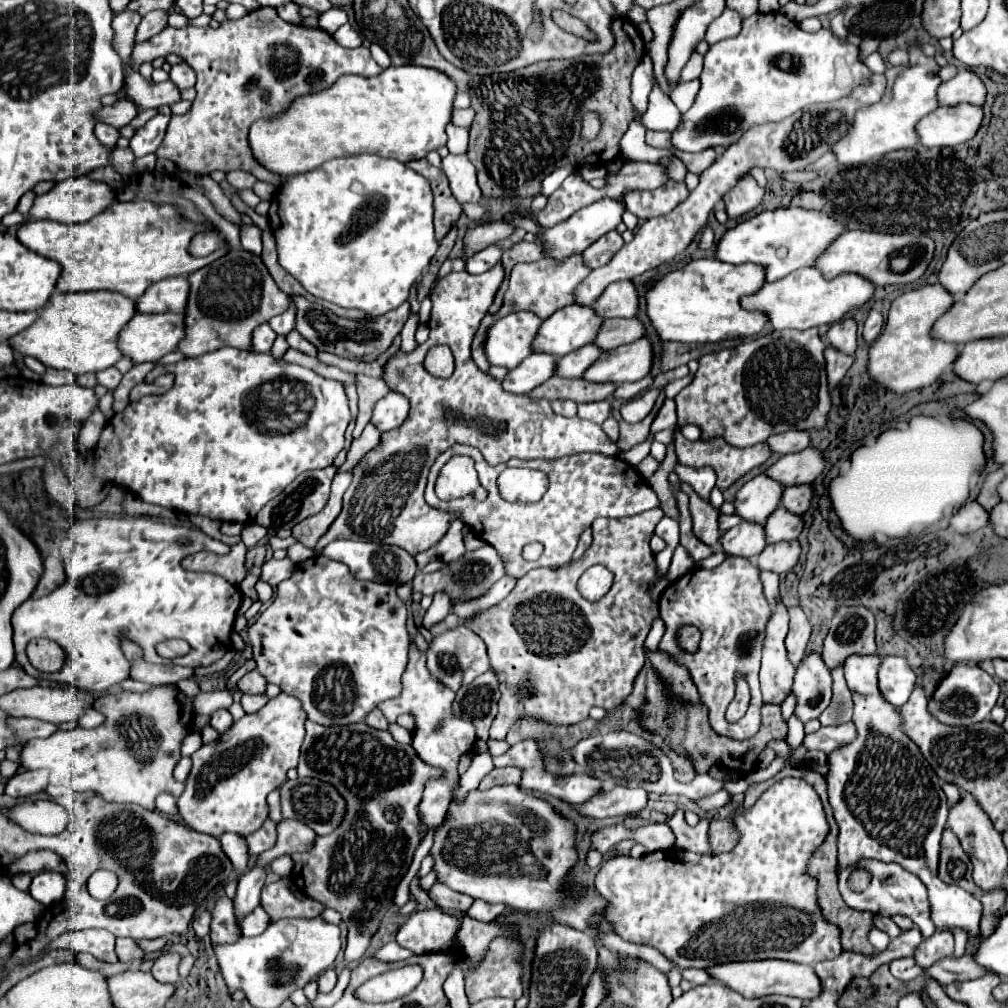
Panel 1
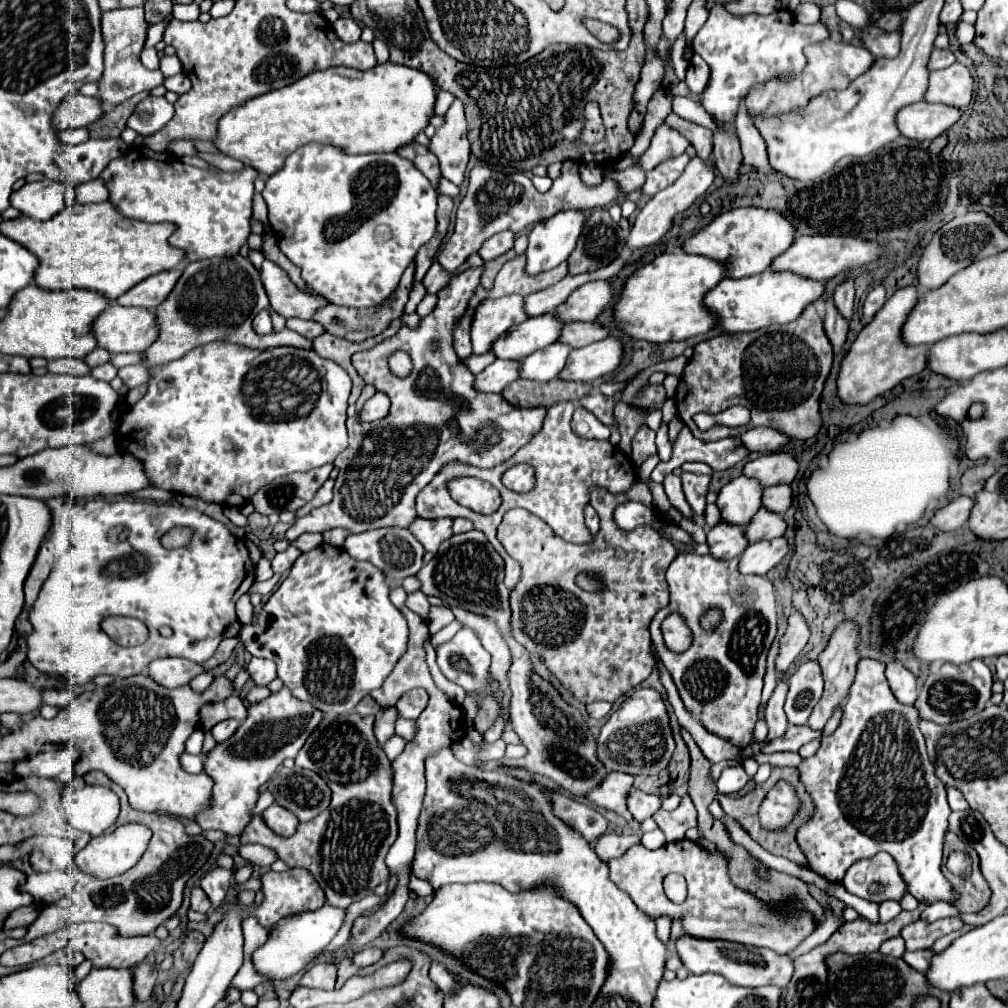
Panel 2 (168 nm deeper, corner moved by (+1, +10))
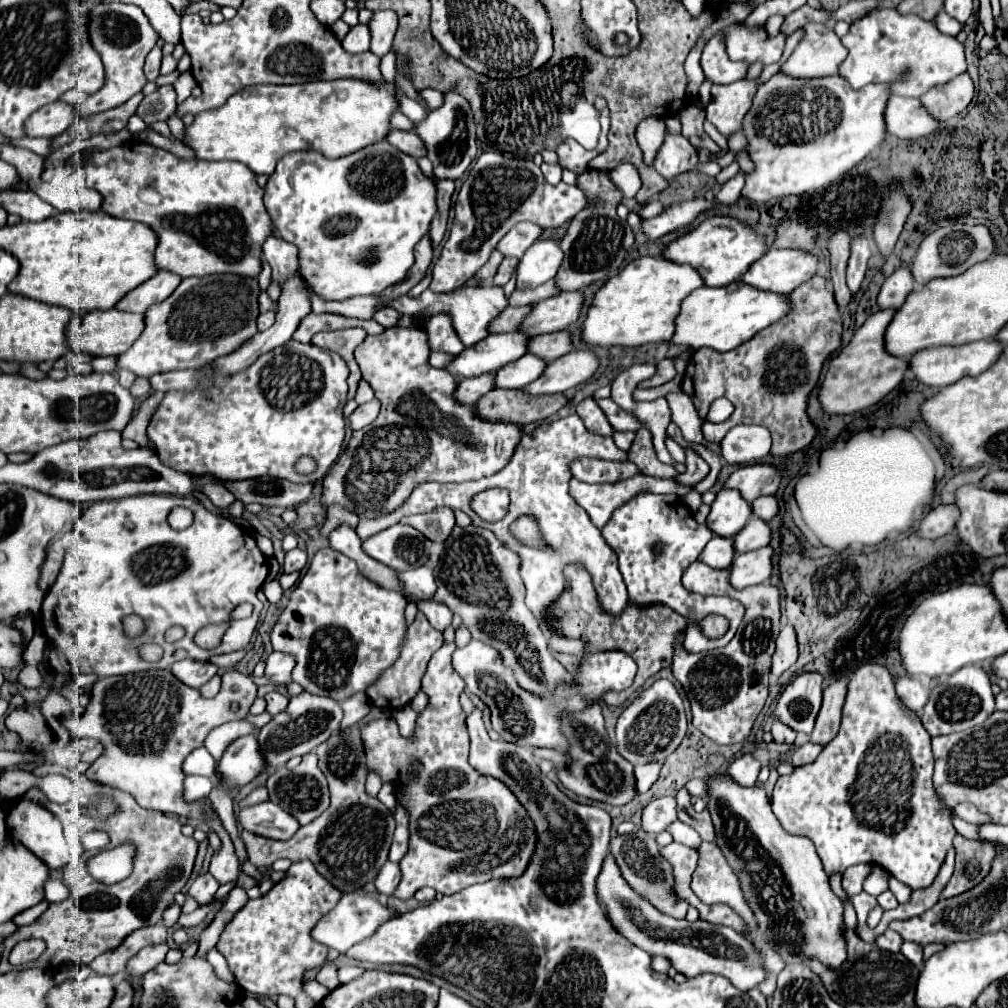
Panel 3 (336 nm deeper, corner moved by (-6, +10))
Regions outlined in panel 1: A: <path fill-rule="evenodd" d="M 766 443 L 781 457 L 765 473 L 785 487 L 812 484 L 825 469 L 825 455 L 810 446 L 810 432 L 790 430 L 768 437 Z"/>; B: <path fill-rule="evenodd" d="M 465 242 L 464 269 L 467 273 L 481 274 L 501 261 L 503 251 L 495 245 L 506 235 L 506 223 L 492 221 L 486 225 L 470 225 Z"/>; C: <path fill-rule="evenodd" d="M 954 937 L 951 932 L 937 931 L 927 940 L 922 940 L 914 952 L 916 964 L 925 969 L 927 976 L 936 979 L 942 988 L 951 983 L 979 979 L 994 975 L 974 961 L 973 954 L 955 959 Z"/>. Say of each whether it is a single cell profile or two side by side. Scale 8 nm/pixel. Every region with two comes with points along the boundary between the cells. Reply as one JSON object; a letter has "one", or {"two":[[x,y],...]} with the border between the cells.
{"A":{"two":[[809,446],[795,451],[781,456]]},"B":{"two":[[494,244],[489,244],[464,258]]},"C":{"two":[[952,956],[945,956],[929,965],[926,969]]}}

